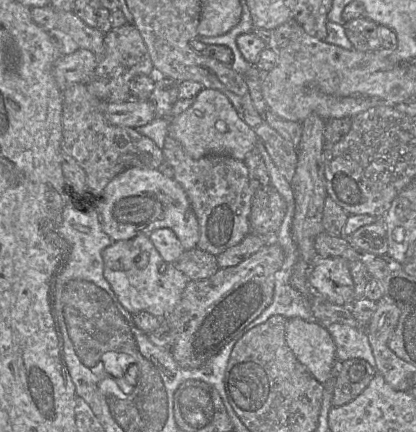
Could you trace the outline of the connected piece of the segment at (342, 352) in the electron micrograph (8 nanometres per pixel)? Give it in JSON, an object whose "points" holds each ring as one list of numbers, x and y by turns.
{"points":[[330,323,325,327,335,343,338,362,358,358,375,368,366,327,354,328,340,323]]}

